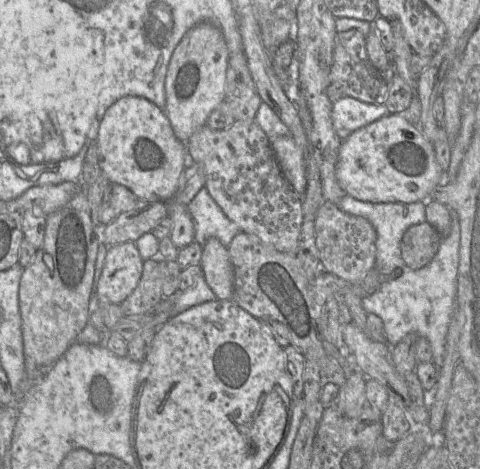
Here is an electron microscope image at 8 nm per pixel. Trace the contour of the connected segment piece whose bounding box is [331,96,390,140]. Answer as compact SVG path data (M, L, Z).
M346 96L332 107L332 123L341 140L347 139L353 132L390 114L385 104L372 104Z

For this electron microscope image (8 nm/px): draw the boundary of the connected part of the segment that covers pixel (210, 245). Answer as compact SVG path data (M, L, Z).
M210 237L206 240L202 247L200 266L216 299L230 300L234 285L233 267L228 248L219 239Z

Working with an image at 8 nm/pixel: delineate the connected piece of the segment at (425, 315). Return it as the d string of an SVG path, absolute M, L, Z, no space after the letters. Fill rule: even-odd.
M345 195L338 205L345 213L367 219L377 234L374 269L384 276L384 281L374 292L362 296L364 310L382 319L386 343L390 346L398 344L410 333L427 338L432 349L431 362L440 369L445 356L448 327L456 308L461 238L457 215L453 213L450 232L442 238L433 259L420 269L410 269L401 256L401 240L410 226L426 221L425 201L370 203Z

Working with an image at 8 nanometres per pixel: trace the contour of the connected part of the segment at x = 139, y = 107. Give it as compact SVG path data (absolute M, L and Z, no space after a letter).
M138 96L120 98L106 111L98 129L96 144L99 166L110 183L127 187L139 200L166 202L168 217L173 221L170 238L178 249L195 241L194 224L187 205L173 202L179 178L185 169L186 149L185 145L176 138L163 109Z

